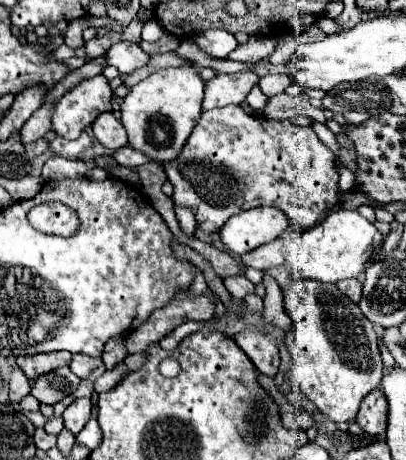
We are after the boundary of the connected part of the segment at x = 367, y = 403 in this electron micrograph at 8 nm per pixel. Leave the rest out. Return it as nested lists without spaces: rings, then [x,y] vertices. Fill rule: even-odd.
[[[380,389],[370,391],[362,399],[360,411],[356,415],[356,423],[368,435],[380,435],[386,431],[386,397],[382,397]]]

